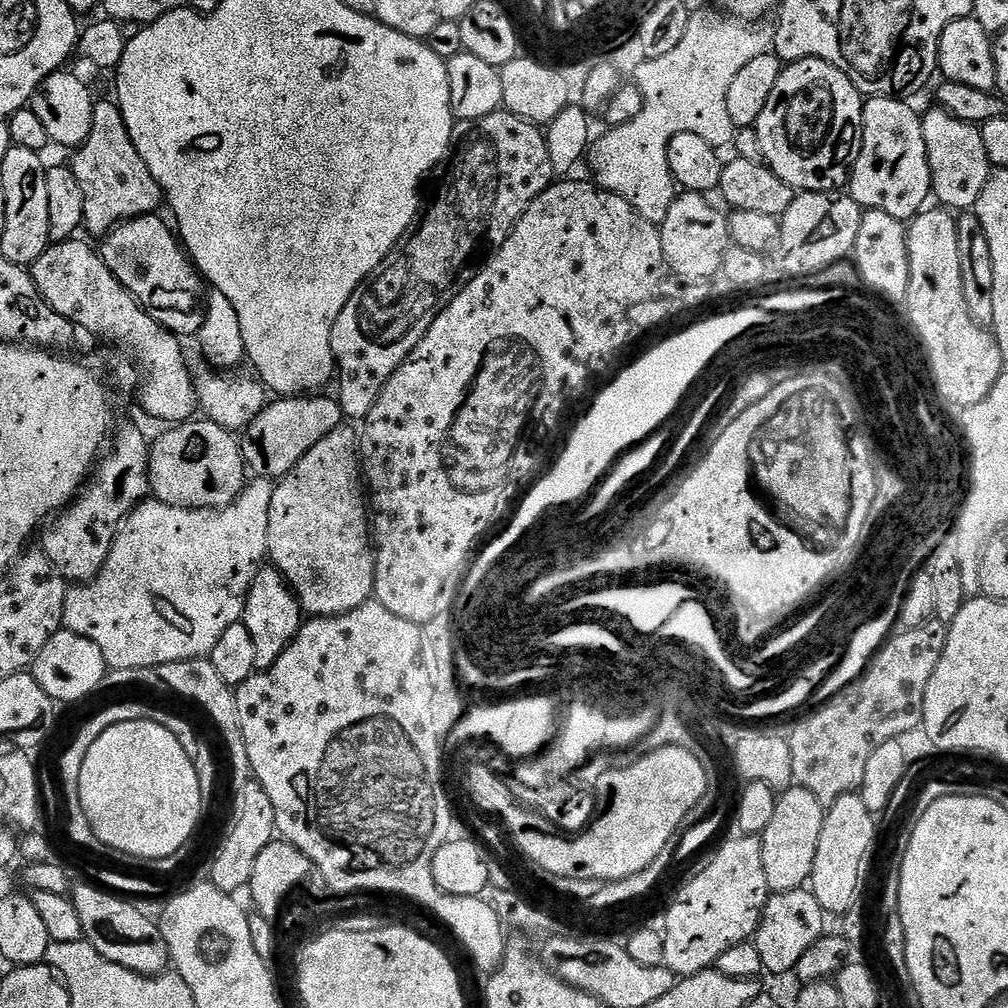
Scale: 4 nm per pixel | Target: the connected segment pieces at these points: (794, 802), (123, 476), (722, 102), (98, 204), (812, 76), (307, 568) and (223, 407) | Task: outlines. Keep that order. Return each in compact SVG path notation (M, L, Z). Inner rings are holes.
M789 786L779 793L774 818L762 834L766 880L772 892L789 892L795 888L803 888L811 881L825 815L825 805L818 798L814 798L810 790Z
M136 424L119 428L114 432L116 452L109 456L107 453L97 463L88 483L80 489L80 495L51 521L52 532L43 533L42 550L46 558L50 558L52 571L72 586L89 584L100 573L102 566L106 566L106 558L110 558L110 550L126 518L150 496L149 437L144 437L143 430Z
M712 11L689 15L686 34L682 34L682 42L678 42L670 54L640 62L634 82L644 99L642 114L625 124L609 127L609 132L590 148L591 179L599 187L630 202L642 218L657 226L664 223L678 195L678 185L668 161L670 142L678 134L698 134L705 142L731 145L738 130L726 111L726 94L746 62L774 48L771 23L745 23Z
M111 99L93 103L94 122L90 126L90 134L86 142L75 149L76 156L70 161L70 167L74 178L78 178L78 186L82 186L82 198L86 202L84 211L84 228L89 237L97 236L103 238L108 235L112 229L125 224L127 220L133 220L139 216L150 216L157 211L156 208L162 204L162 193L154 174L142 162L142 154L134 150L134 142L130 142L130 130L126 130L126 122L120 113L119 104Z
M799 60L793 64L787 65L781 71L777 84L770 94L770 99L766 102L766 110L762 110L762 118L758 118L755 124L756 133L758 134L758 142L762 142L762 154L764 155L764 163L771 168L774 174L778 174L778 178L782 178L782 182L786 182L797 193L802 192L826 192L829 194L839 193L841 190L847 189L848 179L852 177L852 167L854 162L858 162L858 154L862 150L862 138L864 137L864 102L865 97L856 89L856 84L846 74L842 74L842 70L838 70L834 66L830 66L821 60Z
M343 424L332 430L306 454L306 458L302 458L302 462L298 462L298 466L294 466L294 470L290 470L290 474L286 474L273 487L270 498L270 522L268 523L268 556L271 567L277 568L284 575L284 581L292 587L292 592L300 601L301 609L309 617L341 616L373 599L376 586L376 553L374 540L370 535L370 508L366 503L366 484L362 479L360 466L359 433L353 425Z
M181 337L179 341L188 373L195 382L197 405L203 415L228 431L243 431L268 402L264 386L253 377L250 377L250 379L246 376L223 374L209 366L208 360L202 355L199 337Z

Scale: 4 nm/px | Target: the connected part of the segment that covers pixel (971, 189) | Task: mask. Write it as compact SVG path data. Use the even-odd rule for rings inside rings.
M932 106L927 113L923 113L920 121L922 126L922 138L926 138L926 154L930 162L930 178L932 179L932 196L935 197L945 209L960 210L975 209L978 198L982 194L982 186L986 186L988 175L994 171L986 158L986 146L982 142L982 134L975 124L967 124L958 118L954 118L945 108Z

